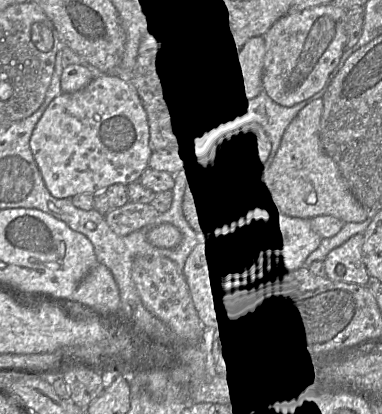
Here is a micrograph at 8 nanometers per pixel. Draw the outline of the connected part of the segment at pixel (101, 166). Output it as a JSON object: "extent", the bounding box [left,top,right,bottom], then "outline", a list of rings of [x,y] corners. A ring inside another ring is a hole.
{"extent":[30,75,152,199],"outline":[[[95,75],[83,89],[55,97],[32,132],[30,149],[48,191],[58,199],[82,193],[95,195],[112,184],[127,186],[139,181],[152,153],[147,115],[136,90],[129,82],[110,75]]]}

